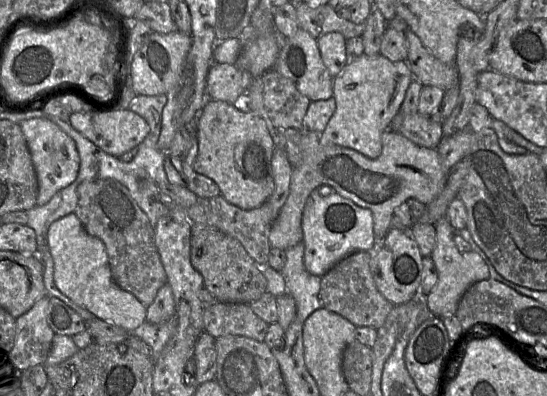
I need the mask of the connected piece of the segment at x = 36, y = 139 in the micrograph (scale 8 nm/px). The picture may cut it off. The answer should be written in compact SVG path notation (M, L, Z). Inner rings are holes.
M48 116L35 117L19 123L27 142L38 182L36 205L45 205L57 192L69 186L78 175L80 158L74 140Z

